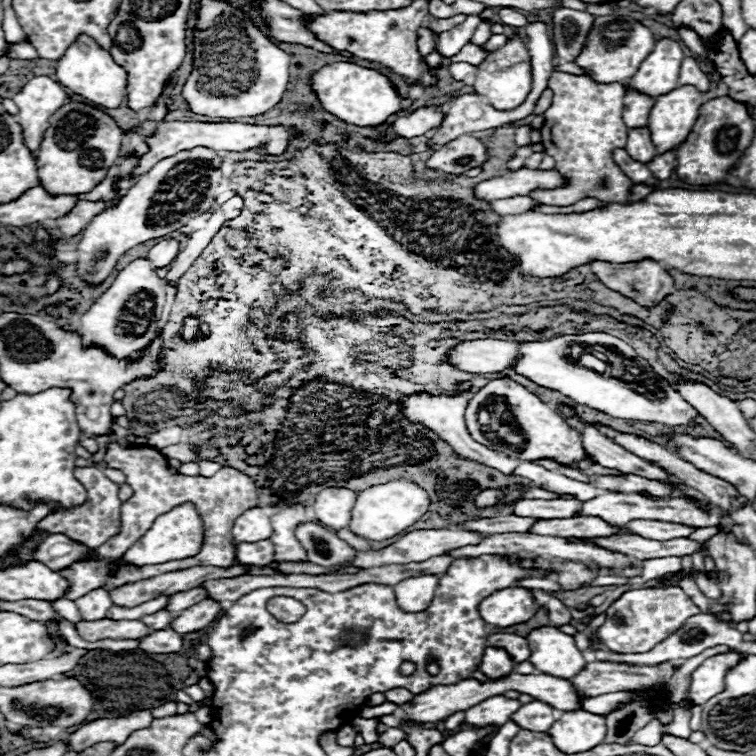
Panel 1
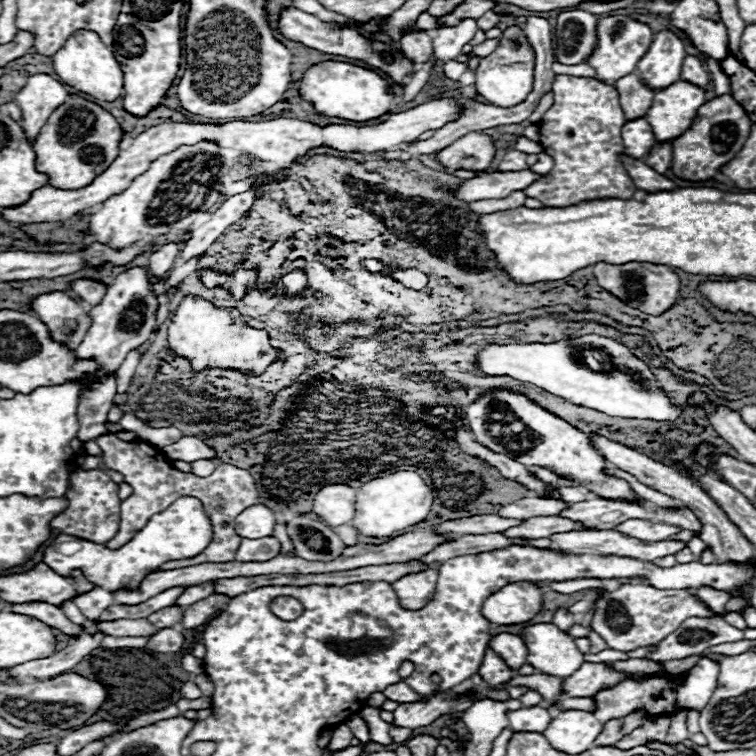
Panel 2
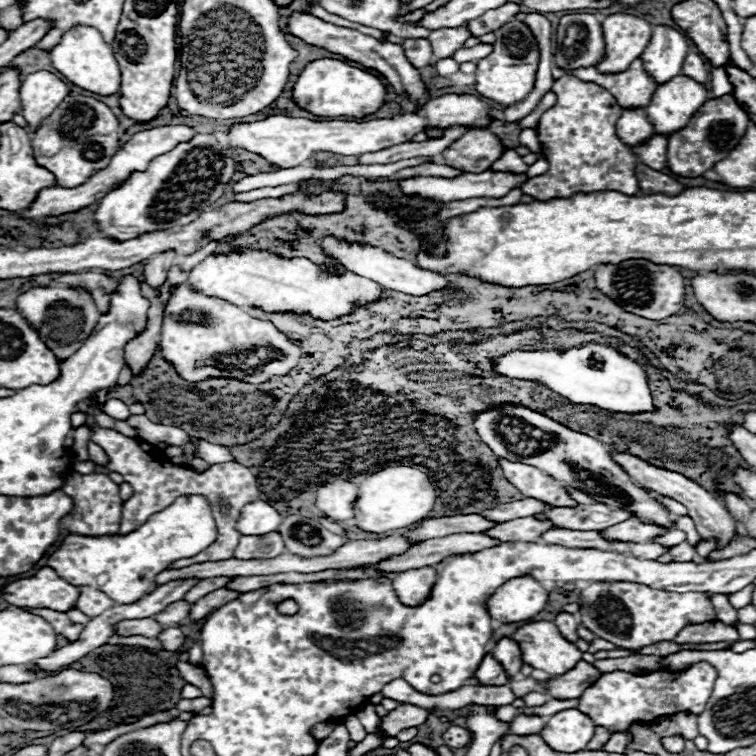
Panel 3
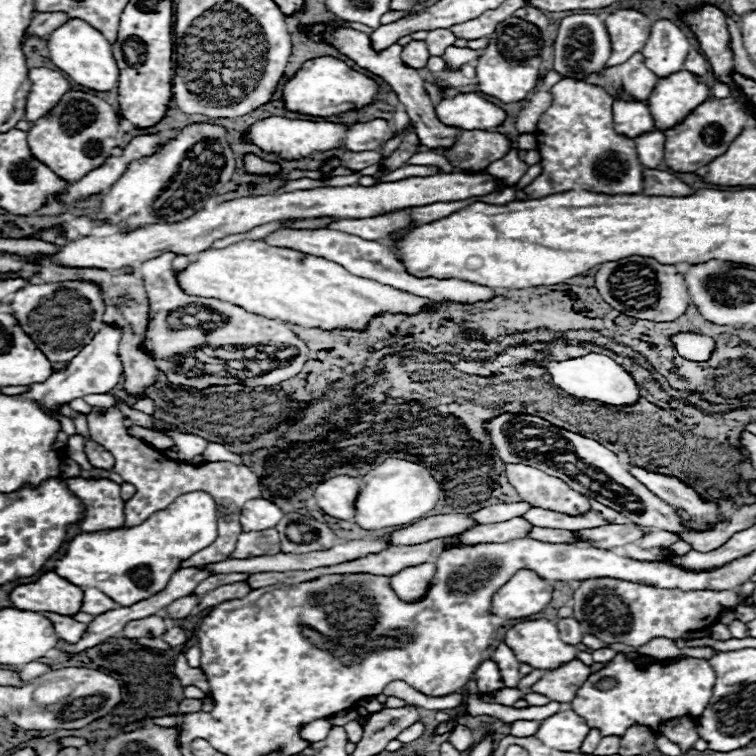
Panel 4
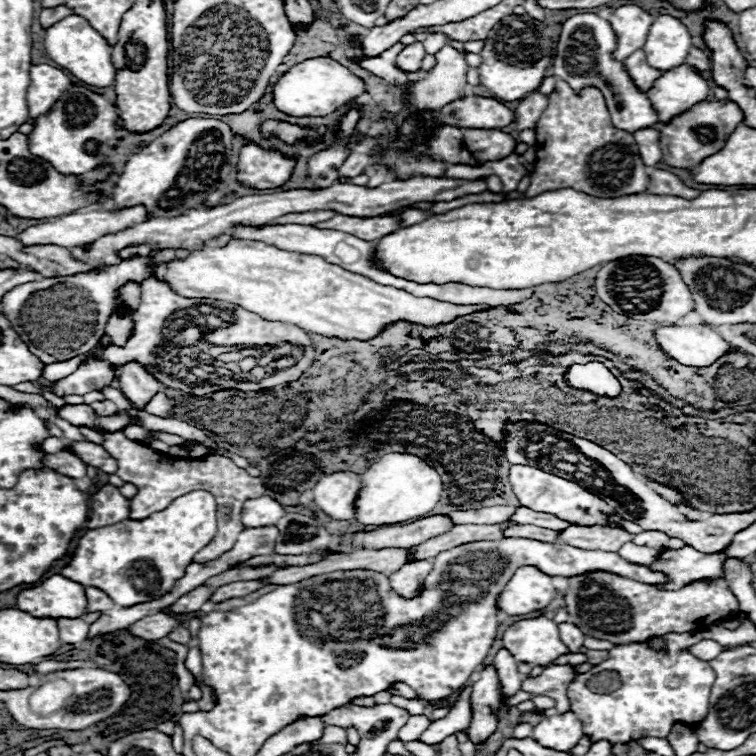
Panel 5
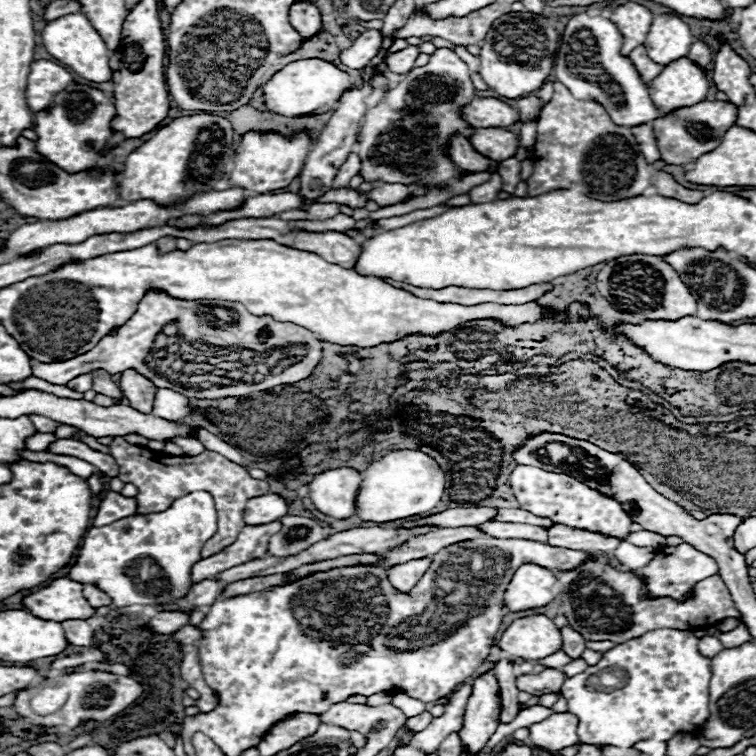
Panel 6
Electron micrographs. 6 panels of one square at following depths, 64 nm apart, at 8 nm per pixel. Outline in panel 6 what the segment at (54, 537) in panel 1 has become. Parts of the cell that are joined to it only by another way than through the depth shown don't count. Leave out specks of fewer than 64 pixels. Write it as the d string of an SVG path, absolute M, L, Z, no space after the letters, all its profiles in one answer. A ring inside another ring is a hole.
M190 492L174 500L174 504L164 512L154 512L148 516L136 514L102 528L90 528L84 536L84 544L76 556L74 566L68 572L68 578L80 584L94 584L102 588L102 592L106 592L116 606L164 604L182 598L190 590L190 566L200 560L200 550L216 530L217 512L212 496L208 492Z

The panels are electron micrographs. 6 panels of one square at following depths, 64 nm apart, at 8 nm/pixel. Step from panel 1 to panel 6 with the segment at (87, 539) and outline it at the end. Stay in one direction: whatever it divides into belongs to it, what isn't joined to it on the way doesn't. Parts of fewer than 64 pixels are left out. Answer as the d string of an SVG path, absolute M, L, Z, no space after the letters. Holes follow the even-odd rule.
M106 491L98 506L98 512L94 516L92 526L106 526L110 522L122 520L126 516L134 516L137 511L135 498L122 496L120 493Z

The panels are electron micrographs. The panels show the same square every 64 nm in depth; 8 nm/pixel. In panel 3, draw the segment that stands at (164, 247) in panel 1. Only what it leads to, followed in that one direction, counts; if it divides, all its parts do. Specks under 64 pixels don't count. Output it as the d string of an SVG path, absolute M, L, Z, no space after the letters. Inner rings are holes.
M168 250L166 254L154 254L150 256L146 268L144 268L144 280L150 286L160 286L166 280L166 272L172 266L172 258L174 258L174 250Z

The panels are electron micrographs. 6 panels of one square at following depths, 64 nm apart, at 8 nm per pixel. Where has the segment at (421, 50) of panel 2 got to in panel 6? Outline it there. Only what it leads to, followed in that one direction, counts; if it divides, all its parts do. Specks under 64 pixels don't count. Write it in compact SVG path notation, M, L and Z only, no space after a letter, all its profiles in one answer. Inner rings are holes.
M408 46L400 52L394 52L388 58L388 68L390 68L390 72L406 74L406 72L410 72L410 68L414 68L414 62L416 62L418 56L420 56L420 48L418 46Z

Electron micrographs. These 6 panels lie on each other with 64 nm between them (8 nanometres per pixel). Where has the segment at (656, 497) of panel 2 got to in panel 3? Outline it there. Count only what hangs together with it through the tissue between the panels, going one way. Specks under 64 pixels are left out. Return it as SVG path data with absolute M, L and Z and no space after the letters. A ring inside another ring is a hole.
M658 496L656 498L670 513L677 514L680 516L684 516L688 514L687 509L680 504L679 502L676 502L675 500L672 500L670 498L666 498L663 496Z

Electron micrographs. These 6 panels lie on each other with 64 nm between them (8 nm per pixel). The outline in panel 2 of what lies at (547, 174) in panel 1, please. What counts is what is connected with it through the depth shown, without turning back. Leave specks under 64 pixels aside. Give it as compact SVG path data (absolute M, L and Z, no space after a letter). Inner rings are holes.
M520 170L520 172L492 172L492 174L480 174L460 186L456 196L466 202L476 200L490 200L490 198L506 198L512 192L522 192L534 180L540 180L542 174L536 174L532 170Z

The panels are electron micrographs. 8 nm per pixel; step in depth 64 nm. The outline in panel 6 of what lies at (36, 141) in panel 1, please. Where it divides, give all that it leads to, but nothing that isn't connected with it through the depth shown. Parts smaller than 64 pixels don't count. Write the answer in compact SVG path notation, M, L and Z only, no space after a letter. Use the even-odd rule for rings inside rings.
M48 60L34 62L30 68L28 88L26 88L26 100L30 110L36 114L50 108L54 96L62 92L70 82L72 76L70 72L66 72L66 68Z

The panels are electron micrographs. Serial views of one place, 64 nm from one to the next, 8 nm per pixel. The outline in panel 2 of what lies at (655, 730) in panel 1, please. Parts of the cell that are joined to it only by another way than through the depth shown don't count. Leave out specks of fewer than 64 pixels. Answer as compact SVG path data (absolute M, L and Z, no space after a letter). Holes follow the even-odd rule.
M664 716L650 718L650 720L644 722L644 726L636 728L632 734L624 736L616 746L622 748L622 750L628 750L628 748L634 748L634 746L646 744L648 740L664 742L664 738L666 738L666 730L668 730L668 724L670 724L670 720L664 718Z

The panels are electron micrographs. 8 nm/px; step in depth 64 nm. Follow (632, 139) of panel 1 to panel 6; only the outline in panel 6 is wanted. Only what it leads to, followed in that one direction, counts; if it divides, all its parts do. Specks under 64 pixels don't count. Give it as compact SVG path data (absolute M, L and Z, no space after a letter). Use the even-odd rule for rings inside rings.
M586 12L576 14L568 20L560 36L560 48L554 62L554 76L572 92L576 100L598 100L606 108L614 124L628 128L634 128L634 124L652 124L652 120L662 114L654 106L648 94L648 86L640 80L630 58L620 56L620 46L622 34L614 26L614 22L602 16L590 16ZM592 68L600 68L604 72L590 72Z

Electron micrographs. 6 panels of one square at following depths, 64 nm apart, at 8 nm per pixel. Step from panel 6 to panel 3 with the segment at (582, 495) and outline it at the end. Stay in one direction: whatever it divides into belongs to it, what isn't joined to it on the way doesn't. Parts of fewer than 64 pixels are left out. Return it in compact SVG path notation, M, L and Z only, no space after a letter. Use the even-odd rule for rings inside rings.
M498 458L498 464L502 466L506 480L510 484L514 484L524 496L554 504L556 508L558 506L576 506L576 502L570 500L566 490L554 478L544 474L542 470L538 470L534 466L518 464L518 462L502 460L502 458Z

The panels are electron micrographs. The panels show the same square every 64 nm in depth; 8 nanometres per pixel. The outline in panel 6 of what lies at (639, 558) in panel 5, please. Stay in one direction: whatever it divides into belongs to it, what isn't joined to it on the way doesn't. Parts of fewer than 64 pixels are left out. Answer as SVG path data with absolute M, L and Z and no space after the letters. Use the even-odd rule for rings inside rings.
M626 540L614 550L614 556L618 556L618 560L622 564L626 564L628 568L636 568L636 570L646 566L654 558L654 554L656 554L654 548L648 548L648 546L640 548L640 546L634 546L634 544L626 542Z

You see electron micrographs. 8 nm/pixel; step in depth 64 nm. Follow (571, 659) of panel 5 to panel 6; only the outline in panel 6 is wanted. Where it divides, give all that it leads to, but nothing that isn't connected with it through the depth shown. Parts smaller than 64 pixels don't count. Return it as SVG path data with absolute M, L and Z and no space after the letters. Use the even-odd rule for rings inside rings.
M562 650L544 658L544 660L538 660L537 663L545 665L551 668L561 668L566 664L570 663L572 659L567 656Z

